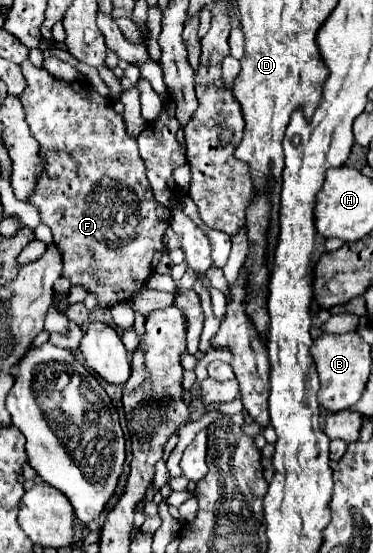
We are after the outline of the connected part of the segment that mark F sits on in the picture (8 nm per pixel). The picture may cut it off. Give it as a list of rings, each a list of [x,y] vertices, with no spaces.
[[[25,59],[21,63],[21,71],[27,79],[27,89],[23,91],[23,97],[21,97],[21,103],[23,103],[23,109],[25,109],[25,115],[27,115],[27,123],[31,127],[31,135],[41,143],[41,157],[47,161],[47,167],[45,167],[45,175],[41,173],[39,181],[37,181],[37,189],[35,193],[31,195],[29,203],[35,205],[41,213],[41,221],[51,229],[53,233],[53,241],[57,245],[57,249],[61,251],[63,255],[63,275],[71,279],[71,283],[79,283],[83,285],[87,291],[95,293],[99,297],[99,305],[101,307],[111,307],[115,303],[123,303],[123,301],[129,301],[147,281],[147,277],[155,271],[163,251],[165,251],[165,245],[163,245],[163,235],[165,235],[165,229],[169,227],[169,217],[171,217],[171,211],[157,205],[155,197],[153,197],[153,191],[149,189],[149,183],[147,183],[147,177],[145,177],[145,163],[141,161],[141,155],[139,155],[139,149],[137,149],[137,141],[131,139],[127,133],[125,133],[125,123],[123,123],[123,117],[119,113],[113,111],[113,101],[107,97],[101,97],[97,91],[93,91],[87,83],[83,81],[61,81],[57,77],[53,77],[49,71],[45,69],[39,69],[35,67],[29,59]]]

